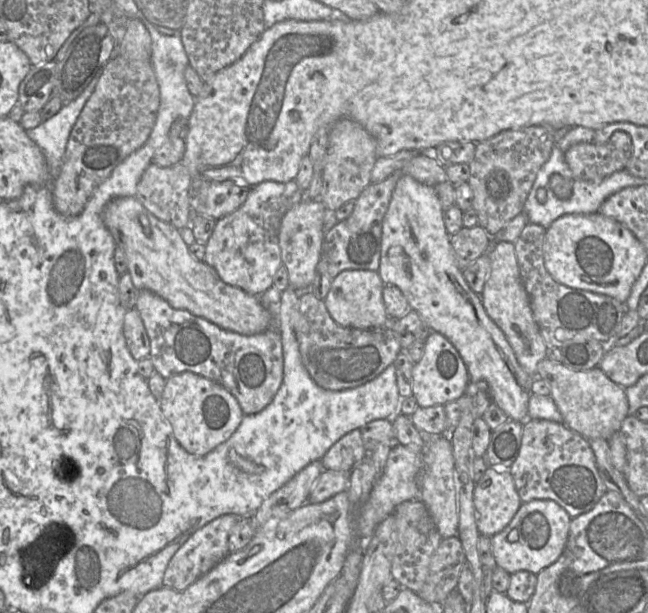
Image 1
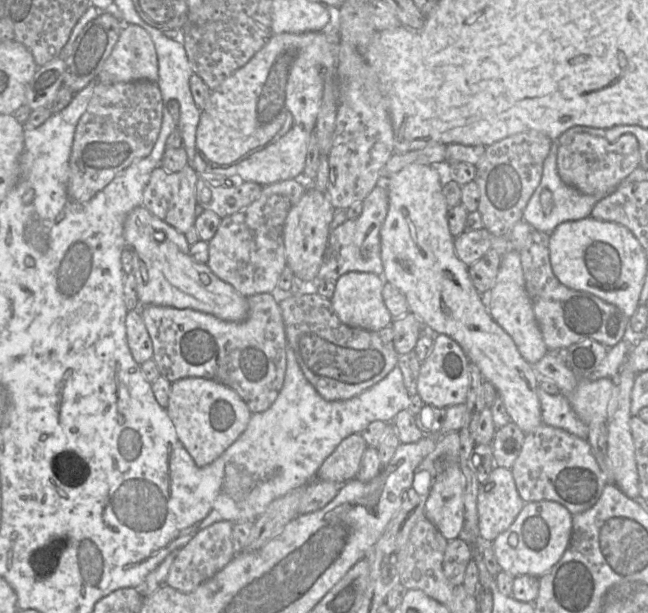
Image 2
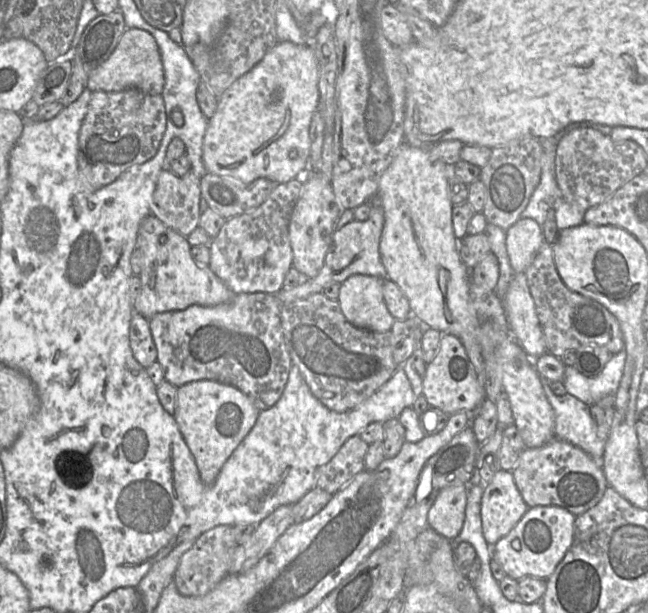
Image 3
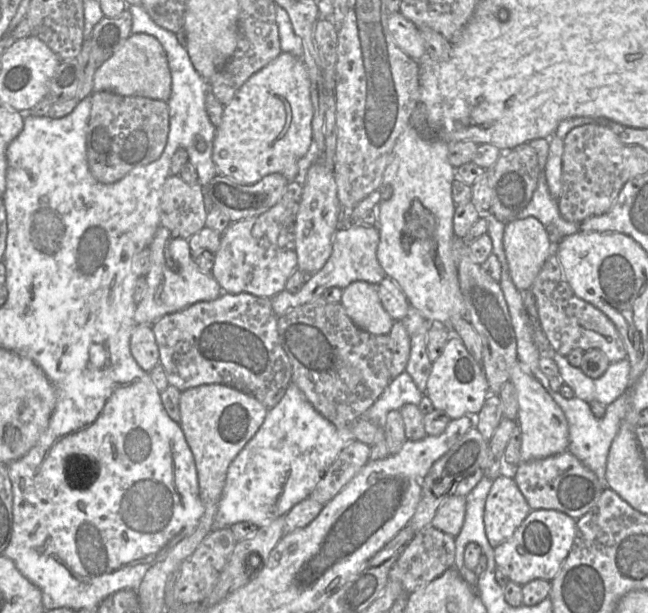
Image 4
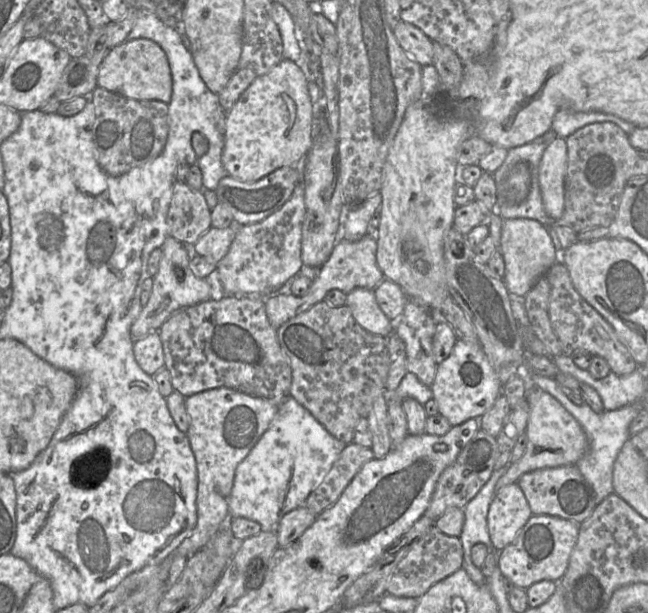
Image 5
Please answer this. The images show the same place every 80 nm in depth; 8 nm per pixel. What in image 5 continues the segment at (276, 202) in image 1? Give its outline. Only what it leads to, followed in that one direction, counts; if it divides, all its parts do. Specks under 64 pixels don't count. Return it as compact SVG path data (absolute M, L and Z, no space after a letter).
M299 183L283 206L264 220L237 226L228 253L216 264L213 281L217 294L268 297L304 271L301 260L302 223L306 209L304 187Z

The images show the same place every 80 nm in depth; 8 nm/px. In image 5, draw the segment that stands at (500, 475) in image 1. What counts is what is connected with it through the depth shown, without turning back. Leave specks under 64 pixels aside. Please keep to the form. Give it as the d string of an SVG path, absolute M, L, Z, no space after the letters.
M517 483L495 492L487 514L490 540L497 551L511 544L532 516L524 493Z

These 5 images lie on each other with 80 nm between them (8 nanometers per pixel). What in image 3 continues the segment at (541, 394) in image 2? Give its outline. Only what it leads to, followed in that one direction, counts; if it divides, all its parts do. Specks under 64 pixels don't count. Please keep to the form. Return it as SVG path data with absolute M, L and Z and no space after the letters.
M540 376L540 381L554 411L555 437L579 447L600 463L606 439L601 439L597 434L595 422L590 414L591 405L568 393L555 395L548 385L549 380Z

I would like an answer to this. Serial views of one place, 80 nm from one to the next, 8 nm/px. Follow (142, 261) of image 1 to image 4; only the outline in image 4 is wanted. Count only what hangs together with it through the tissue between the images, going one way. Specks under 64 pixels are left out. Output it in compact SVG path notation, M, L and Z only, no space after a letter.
M160 225L148 248L151 250L150 269L145 276L148 287L143 299L136 305L135 325L152 325L167 314L200 301L214 300L223 293L212 274L203 272L196 266L188 240L172 235Z

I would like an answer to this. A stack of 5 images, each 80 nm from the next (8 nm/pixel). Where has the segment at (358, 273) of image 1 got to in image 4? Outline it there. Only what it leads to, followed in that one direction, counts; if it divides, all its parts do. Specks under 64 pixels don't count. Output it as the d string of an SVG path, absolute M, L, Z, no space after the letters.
M354 281L342 290L340 303L360 329L373 335L387 335L390 332L394 320L384 310L376 285Z

